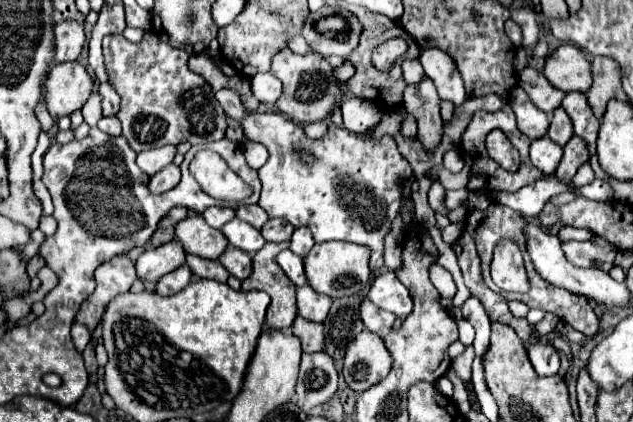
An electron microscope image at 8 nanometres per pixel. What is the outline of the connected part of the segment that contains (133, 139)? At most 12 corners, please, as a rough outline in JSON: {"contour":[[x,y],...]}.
{"contour":[[155,33],[103,39],[135,153],[225,139],[187,51]]}

